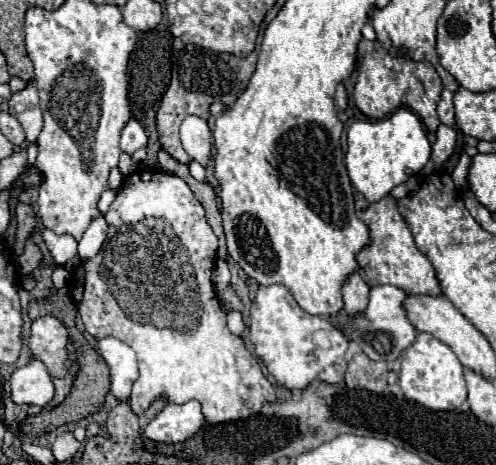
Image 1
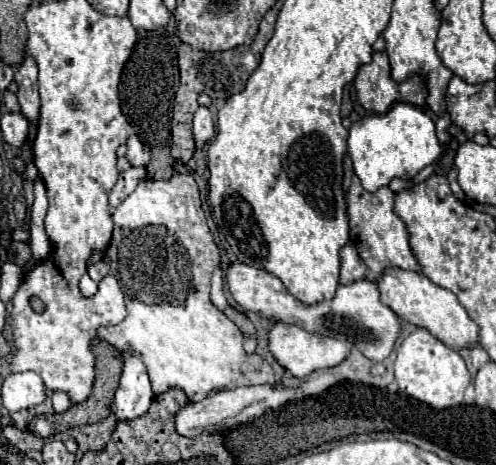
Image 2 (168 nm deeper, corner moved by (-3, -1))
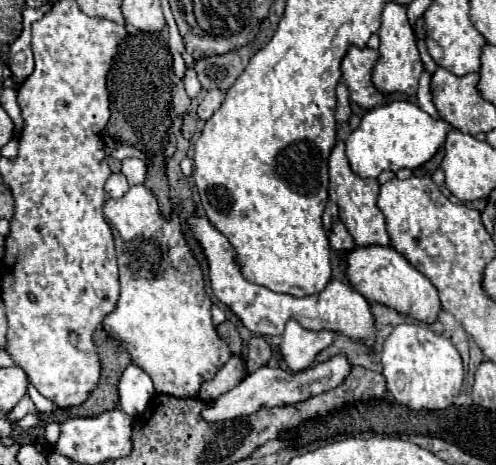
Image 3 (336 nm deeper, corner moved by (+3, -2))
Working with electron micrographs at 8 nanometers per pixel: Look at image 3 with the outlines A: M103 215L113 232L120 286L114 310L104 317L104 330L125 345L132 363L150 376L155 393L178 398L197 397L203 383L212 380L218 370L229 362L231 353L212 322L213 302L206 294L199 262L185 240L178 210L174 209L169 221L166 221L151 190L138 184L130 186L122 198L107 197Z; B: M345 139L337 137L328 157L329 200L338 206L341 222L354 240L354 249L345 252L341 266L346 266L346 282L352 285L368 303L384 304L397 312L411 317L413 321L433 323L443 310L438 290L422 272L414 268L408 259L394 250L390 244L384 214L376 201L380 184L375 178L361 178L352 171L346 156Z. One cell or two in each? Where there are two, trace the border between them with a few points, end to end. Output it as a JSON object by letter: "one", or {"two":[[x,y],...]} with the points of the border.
{"A":"one","B":{"two":[[354,245],[369,245],[372,243],[388,245]]}}

